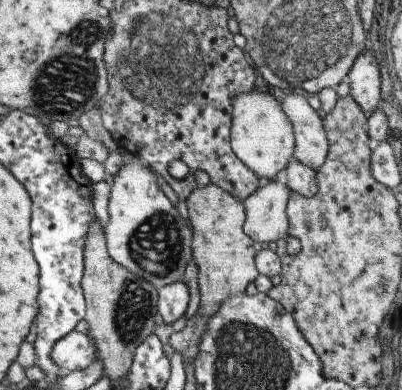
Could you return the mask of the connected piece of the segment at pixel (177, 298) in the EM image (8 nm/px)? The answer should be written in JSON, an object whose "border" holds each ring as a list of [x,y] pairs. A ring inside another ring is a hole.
{"border":[[[183,282],[170,283],[156,289],[156,291],[158,293],[157,313],[165,325],[172,324],[187,309],[187,301],[189,301],[187,285]]]}

